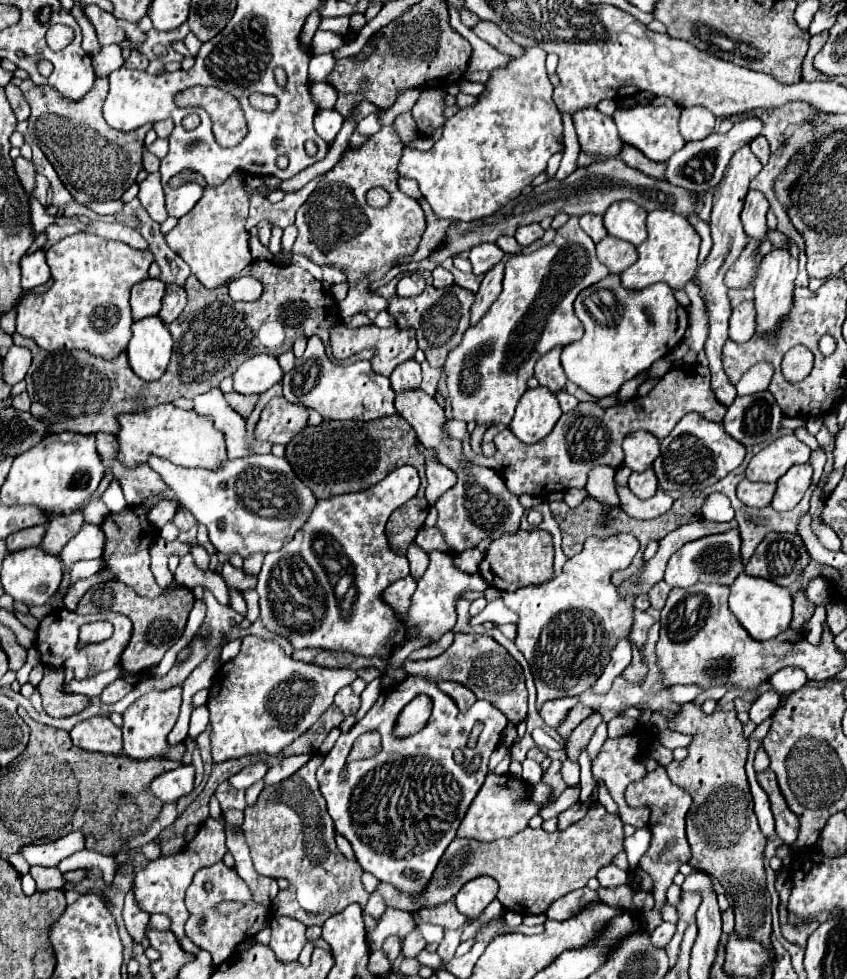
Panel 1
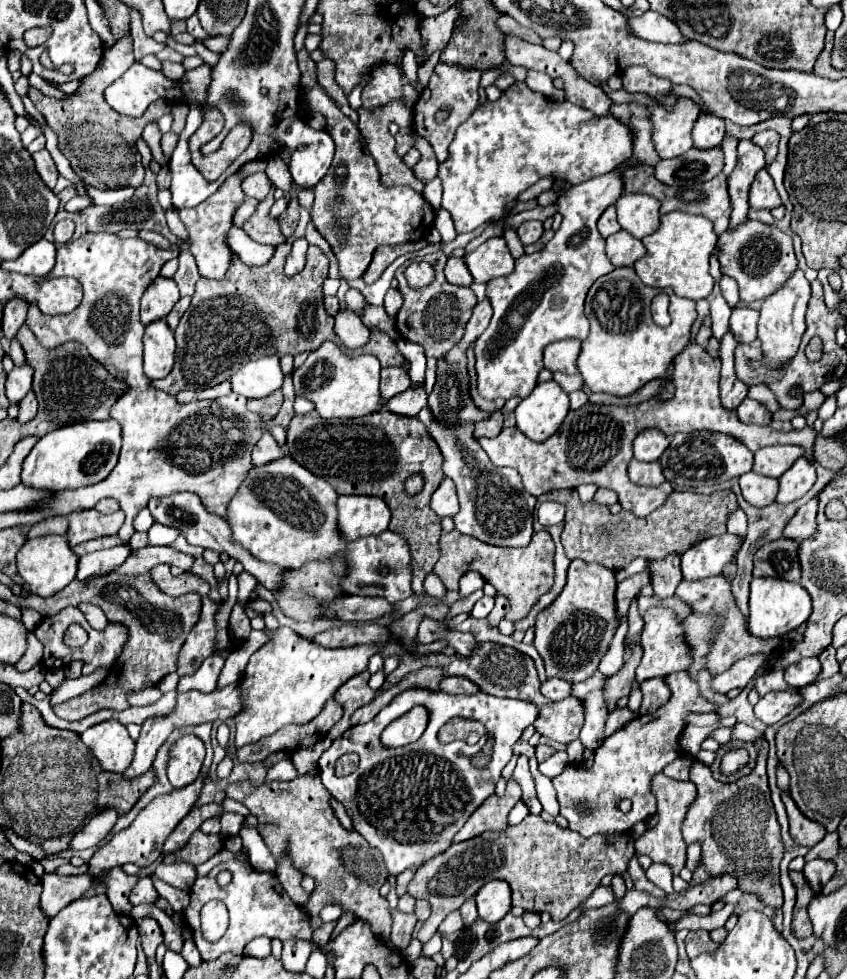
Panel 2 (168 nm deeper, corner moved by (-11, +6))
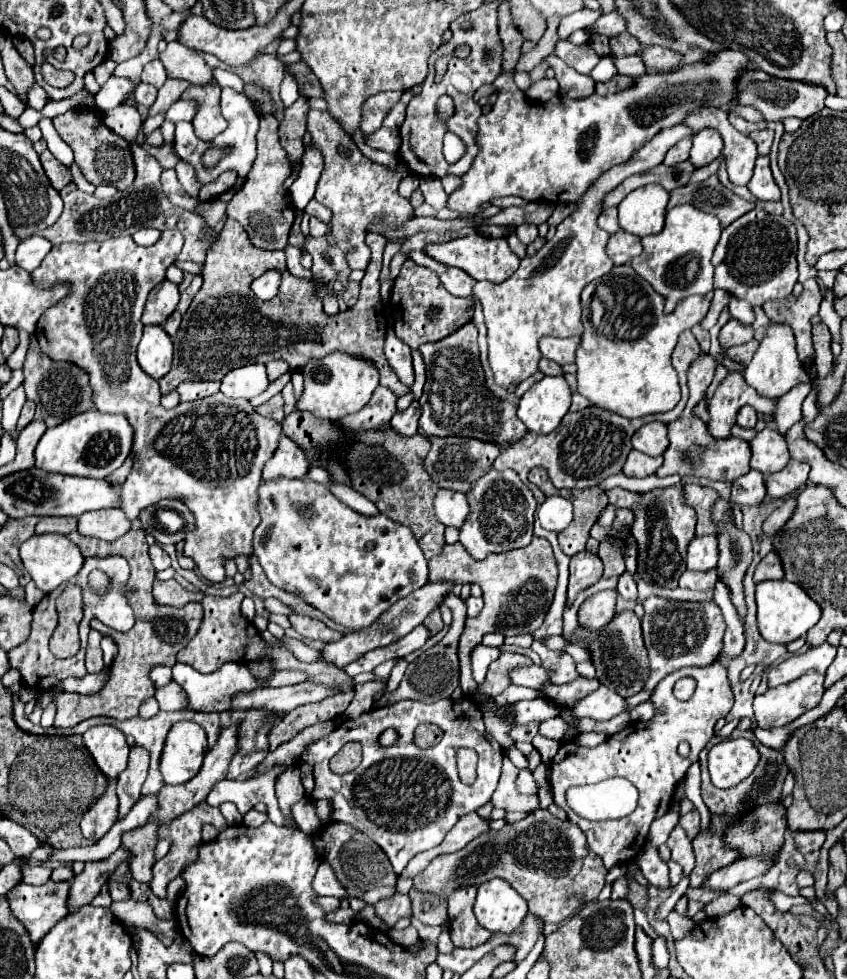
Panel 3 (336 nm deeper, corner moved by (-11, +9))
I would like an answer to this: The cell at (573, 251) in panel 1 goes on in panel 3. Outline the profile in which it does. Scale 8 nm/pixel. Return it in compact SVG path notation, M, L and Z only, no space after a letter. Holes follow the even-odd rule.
M684 124L666 128L656 134L644 148L640 148L626 164L618 164L612 170L604 172L596 184L584 194L578 204L578 210L570 214L562 224L556 228L556 236L546 242L532 258L524 258L520 268L504 282L476 282L474 298L480 300L482 312L486 318L488 328L488 346L490 346L490 368L494 372L494 380L500 386L520 384L528 376L538 370L540 350L538 340L544 336L580 336L582 334L582 320L580 320L580 294L586 284L592 280L608 274L612 270L612 260L606 254L606 244L610 234L600 230L596 224L598 206L602 198L614 190L624 178L632 174L640 174L662 164L666 152L680 142L682 138L692 138L696 132ZM566 330L566 332L562 332Z

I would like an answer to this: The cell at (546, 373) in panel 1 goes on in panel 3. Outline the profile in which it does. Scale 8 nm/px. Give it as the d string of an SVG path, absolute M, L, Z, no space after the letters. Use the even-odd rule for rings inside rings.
M546 336L540 340L540 352L544 358L554 360L558 364L572 364L574 362L574 352L580 346L580 336L572 338L552 338Z

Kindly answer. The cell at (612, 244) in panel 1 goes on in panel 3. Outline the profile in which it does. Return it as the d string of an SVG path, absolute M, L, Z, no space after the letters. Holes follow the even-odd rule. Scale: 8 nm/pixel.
M618 230L616 234L610 236L610 242L606 244L606 254L612 258L612 262L618 264L628 264L634 256L642 252L640 238L634 234L628 234L624 230Z

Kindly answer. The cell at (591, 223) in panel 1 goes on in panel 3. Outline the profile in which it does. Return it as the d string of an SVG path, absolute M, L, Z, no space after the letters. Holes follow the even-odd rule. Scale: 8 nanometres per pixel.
M616 208L604 210L604 212L598 216L598 226L600 226L602 230L606 230L608 234L618 232L618 230L620 230L620 226L618 226L618 210L616 210Z

